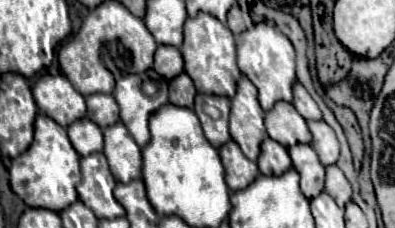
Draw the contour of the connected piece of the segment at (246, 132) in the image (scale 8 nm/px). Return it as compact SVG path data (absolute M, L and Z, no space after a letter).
M244 75L240 77L238 91L232 97L230 135L250 161L260 157L260 145L266 137L264 111L258 103L258 91L254 83Z

